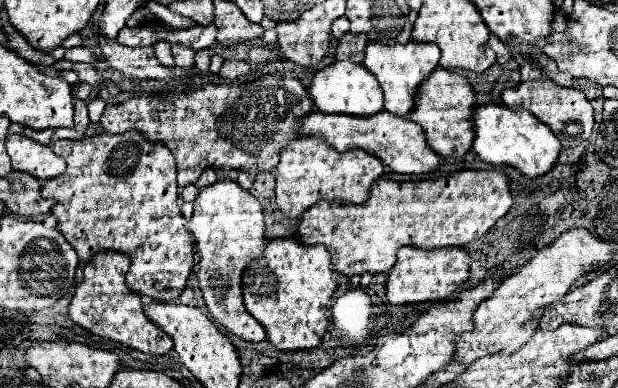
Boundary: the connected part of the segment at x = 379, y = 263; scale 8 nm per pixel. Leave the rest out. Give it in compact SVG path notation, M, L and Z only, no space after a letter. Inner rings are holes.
M458 170L448 176L418 182L380 178L372 184L370 198L364 204L350 205L320 200L298 224L300 242L324 244L332 254L334 270L346 276L388 272L396 262L396 252L408 244L426 250L466 246L484 236L510 210L512 192L510 180L502 170Z

